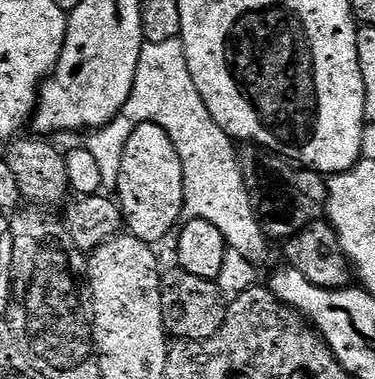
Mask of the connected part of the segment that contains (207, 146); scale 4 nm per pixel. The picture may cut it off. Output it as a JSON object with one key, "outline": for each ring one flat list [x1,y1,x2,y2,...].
{"outline":[[179,38,161,43,145,43,141,47,138,73,128,102,132,104,132,119,140,119,140,115,144,115,144,111,148,111,148,115,156,115,156,123,159,123,162,129,166,129,170,141,174,141,174,149,178,149,184,166,184,215,188,219,205,219,210,221,210,225,218,225,224,242,231,249,226,253,226,257,222,257,222,273,218,273,214,282,220,288,225,300,237,299,251,287,257,286,256,267,248,259,262,258,268,251,269,240,266,238,260,222,256,220,254,209,250,205,238,151,237,148,232,148,235,147,234,140,219,127,214,121,214,117,210,117,210,109,206,109,206,105,194,85,194,77,190,77,190,69,186,65,186,53]]}

